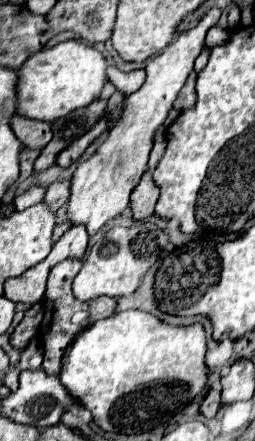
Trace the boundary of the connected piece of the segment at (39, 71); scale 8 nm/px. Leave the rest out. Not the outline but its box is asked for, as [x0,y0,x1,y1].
[16,40,108,122]

